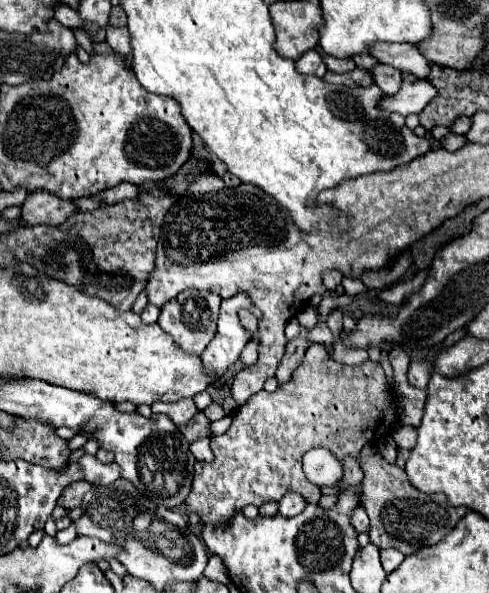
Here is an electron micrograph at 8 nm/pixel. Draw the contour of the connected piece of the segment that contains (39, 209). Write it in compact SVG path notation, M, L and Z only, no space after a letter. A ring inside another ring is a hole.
M34 191L22 203L22 227L28 225L62 225L76 211L70 199L54 197L48 191Z

